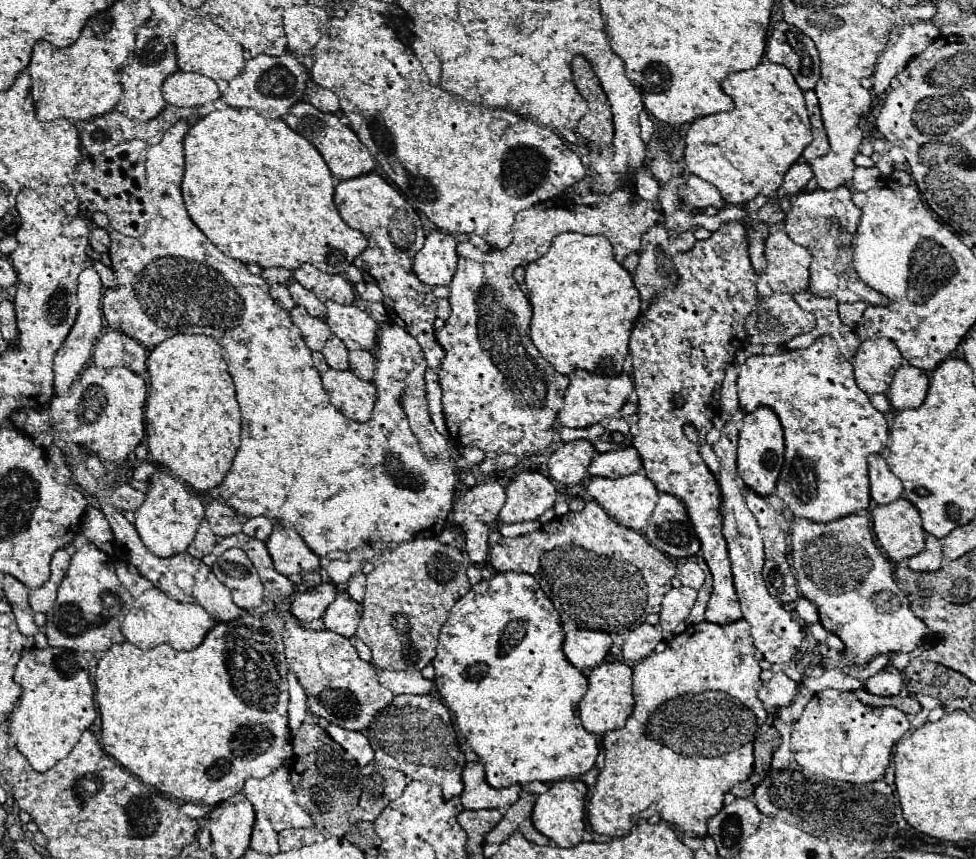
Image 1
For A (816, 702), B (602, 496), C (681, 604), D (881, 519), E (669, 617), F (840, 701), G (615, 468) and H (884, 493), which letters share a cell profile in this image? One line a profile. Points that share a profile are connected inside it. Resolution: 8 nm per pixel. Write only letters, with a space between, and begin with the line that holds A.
A F
B
C E
D
G
H

